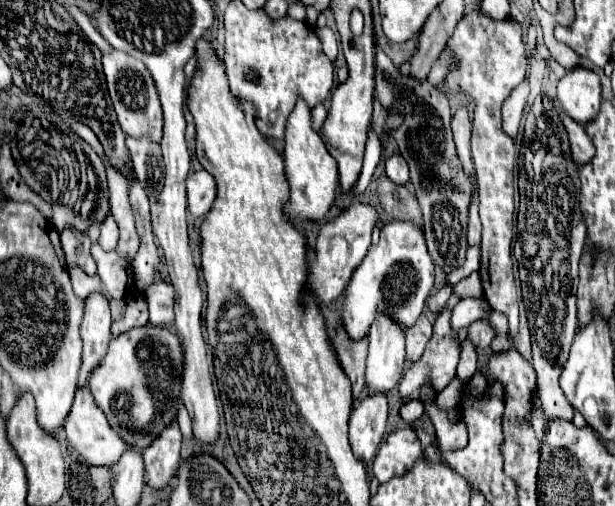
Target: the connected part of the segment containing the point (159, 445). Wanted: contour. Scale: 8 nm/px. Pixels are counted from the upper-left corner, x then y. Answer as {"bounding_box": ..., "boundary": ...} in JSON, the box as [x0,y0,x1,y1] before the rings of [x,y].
{"bounding_box":[142,421,182,489],"boundary":[[[174,421],[162,431],[160,439],[142,451],[144,479],[150,489],[164,489],[176,477],[176,467],[180,465],[180,439],[182,435]]]}

